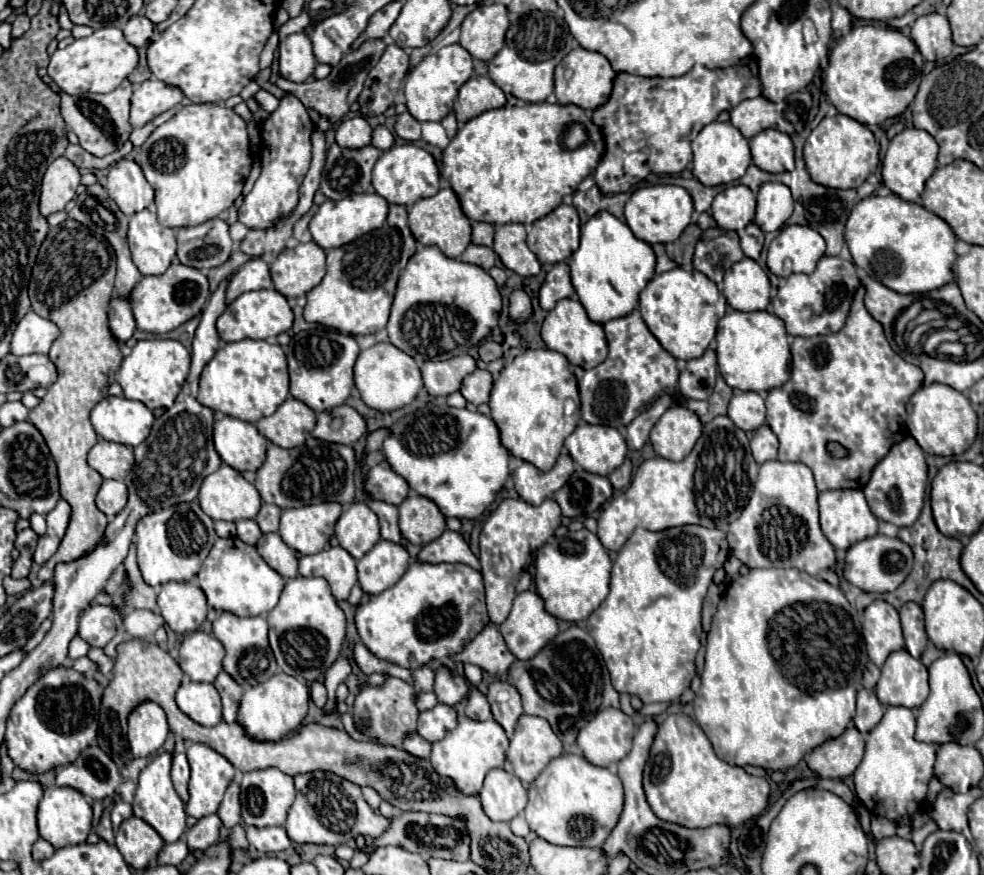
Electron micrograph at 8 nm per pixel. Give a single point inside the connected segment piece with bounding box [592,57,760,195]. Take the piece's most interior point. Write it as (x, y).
(648, 122)

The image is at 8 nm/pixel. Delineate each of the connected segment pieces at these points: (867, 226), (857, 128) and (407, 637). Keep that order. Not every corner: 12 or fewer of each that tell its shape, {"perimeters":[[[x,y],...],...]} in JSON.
{"perimeters":[[[893,193],[856,203],[854,263],[896,293],[952,283],[956,235]],[[824,117],[804,143],[810,177],[860,187],[880,163],[872,131]],[[412,561],[360,603],[356,629],[406,669],[490,625],[482,575]]]}

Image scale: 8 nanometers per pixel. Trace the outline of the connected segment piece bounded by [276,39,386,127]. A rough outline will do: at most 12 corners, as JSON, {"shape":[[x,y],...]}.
{"shape":[[380,39],[344,55],[326,79],[276,85],[336,127],[382,57]]}

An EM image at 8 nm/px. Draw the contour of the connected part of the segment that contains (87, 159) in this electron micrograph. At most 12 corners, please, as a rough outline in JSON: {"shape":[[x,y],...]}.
{"shape":[[128,140],[122,149],[94,157],[80,145],[70,145],[66,157],[80,169],[106,169],[133,150]]}

